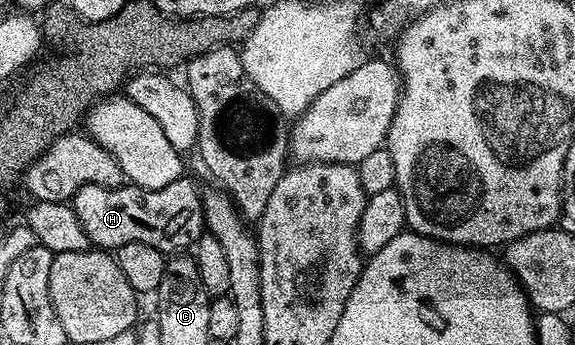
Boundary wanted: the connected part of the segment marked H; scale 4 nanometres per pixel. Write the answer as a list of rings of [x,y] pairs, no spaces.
[[[182,176],[166,188],[144,190],[140,186],[98,186],[90,184],[78,190],[70,199],[72,211],[78,216],[82,228],[86,228],[89,243],[93,247],[109,252],[116,251],[122,244],[137,242],[158,248],[165,256],[184,252],[195,247],[201,234],[205,233],[204,199],[201,187],[196,187]]]

